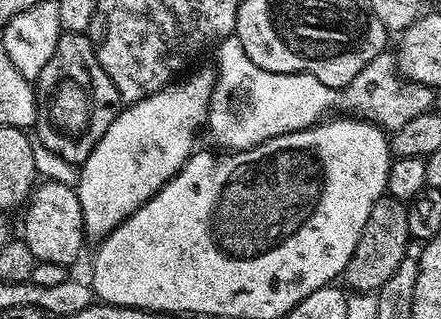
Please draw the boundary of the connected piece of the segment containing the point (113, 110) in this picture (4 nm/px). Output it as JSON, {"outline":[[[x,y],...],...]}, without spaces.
{"outline":[[[64,32],[50,62],[42,66],[39,78],[34,81],[34,87],[36,89],[35,135],[44,143],[46,150],[54,150],[58,158],[66,158],[66,162],[77,166],[83,164],[86,158],[90,158],[94,146],[98,146],[102,134],[110,130],[110,122],[114,122],[122,104],[118,90],[114,90],[114,82],[110,82],[106,70],[102,70],[98,62],[95,43],[83,32]]]}

